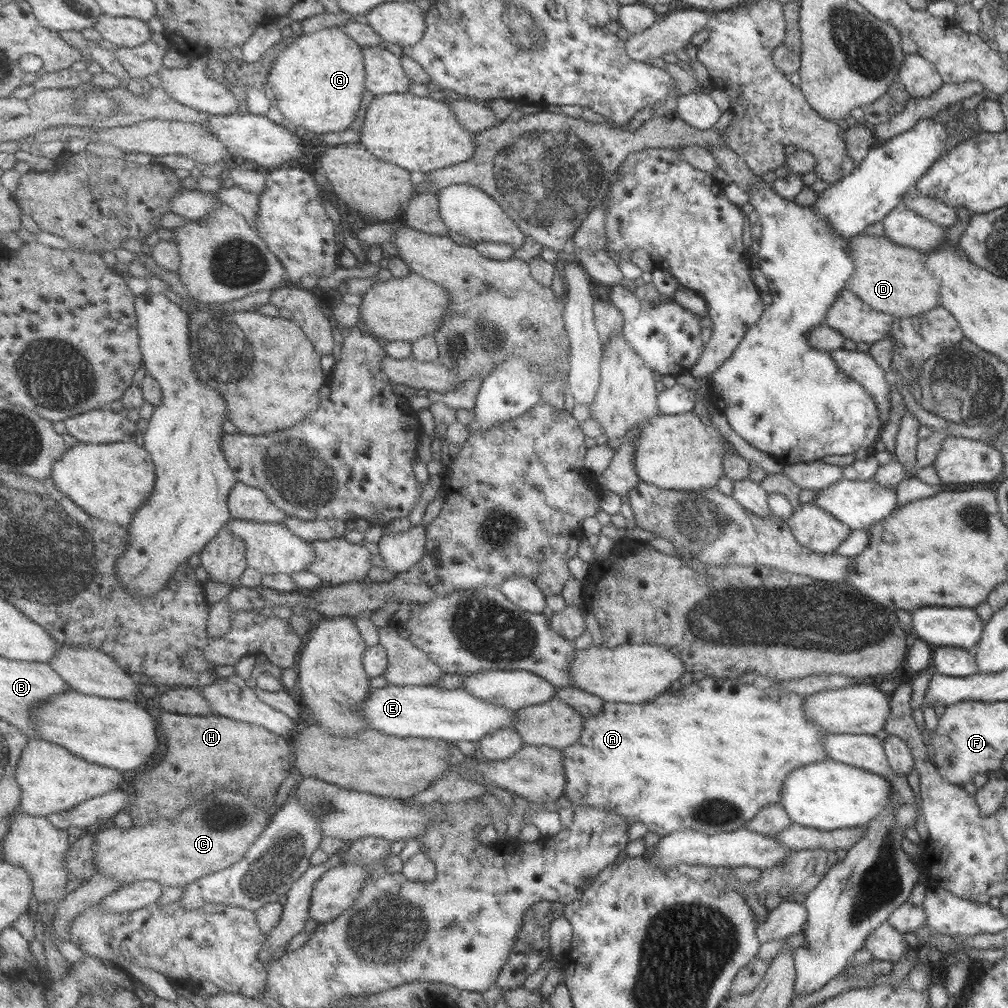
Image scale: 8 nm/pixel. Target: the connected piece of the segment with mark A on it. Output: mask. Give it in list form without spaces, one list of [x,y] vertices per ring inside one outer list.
[[[703,678],[693,684],[683,685],[678,690],[655,695],[645,702],[629,704],[625,702],[602,702],[601,710],[595,715],[587,715],[583,721],[583,734],[574,745],[562,750],[565,756],[567,786],[565,796],[572,802],[572,807],[600,808],[605,812],[614,812],[630,824],[642,822],[647,828],[647,833],[654,833],[658,837],[671,834],[677,830],[692,830],[703,834],[717,834],[729,832],[746,825],[748,820],[755,816],[756,810],[767,804],[779,802],[779,791],[783,782],[795,768],[810,765],[817,761],[824,761],[826,752],[823,748],[823,732],[814,722],[806,720],[802,707],[803,696],[780,692],[775,682],[764,682],[762,685],[755,683],[741,685],[737,679]]]

